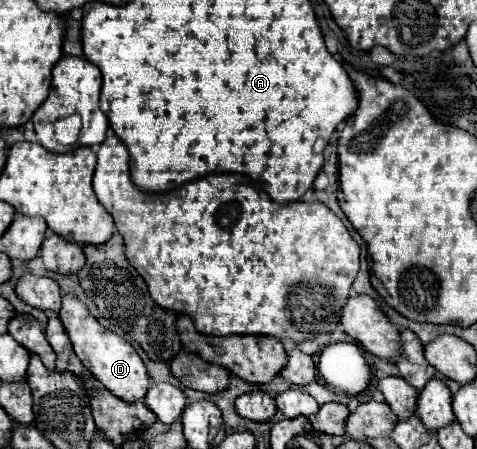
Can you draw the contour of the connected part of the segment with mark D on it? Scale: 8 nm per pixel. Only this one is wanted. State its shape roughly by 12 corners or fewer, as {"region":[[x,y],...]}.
{"region":[[75,295],[59,321],[91,375],[125,403],[151,379],[137,351]]}

